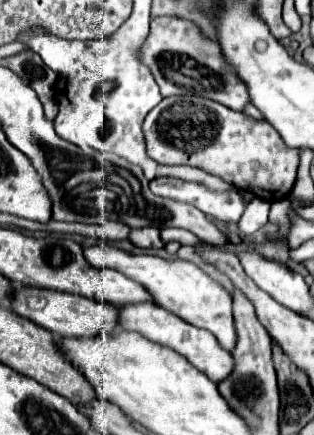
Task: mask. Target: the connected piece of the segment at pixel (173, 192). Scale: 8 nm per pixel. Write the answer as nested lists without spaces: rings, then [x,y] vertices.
[[[154,178],[150,190],[162,198],[190,202],[206,216],[220,222],[238,222],[246,210],[246,202],[236,190],[214,192],[198,182],[184,182],[180,178]]]

